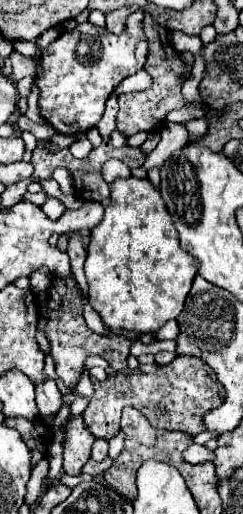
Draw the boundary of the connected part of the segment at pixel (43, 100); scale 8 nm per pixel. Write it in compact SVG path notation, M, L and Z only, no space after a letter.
M126 19L126 29L120 35L96 27L92 23L82 23L74 31L62 33L54 43L50 43L42 55L42 77L36 85L40 89L38 107L40 115L58 133L74 135L84 133L98 125L104 103L114 91L114 87L128 75L138 73L148 57L148 41L140 19Z

